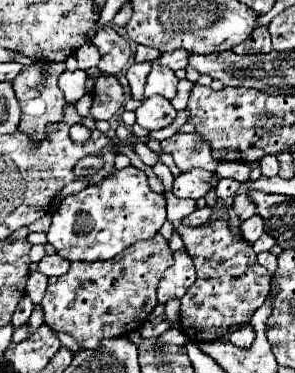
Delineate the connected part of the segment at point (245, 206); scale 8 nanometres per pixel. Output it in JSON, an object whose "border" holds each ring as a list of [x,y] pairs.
{"border":[[[246,193],[236,195],[236,197],[234,197],[234,203],[232,203],[230,209],[232,209],[234,215],[240,217],[240,221],[246,221],[248,217],[256,215],[256,205],[254,205],[254,201],[250,199],[250,195],[246,195]]]}

